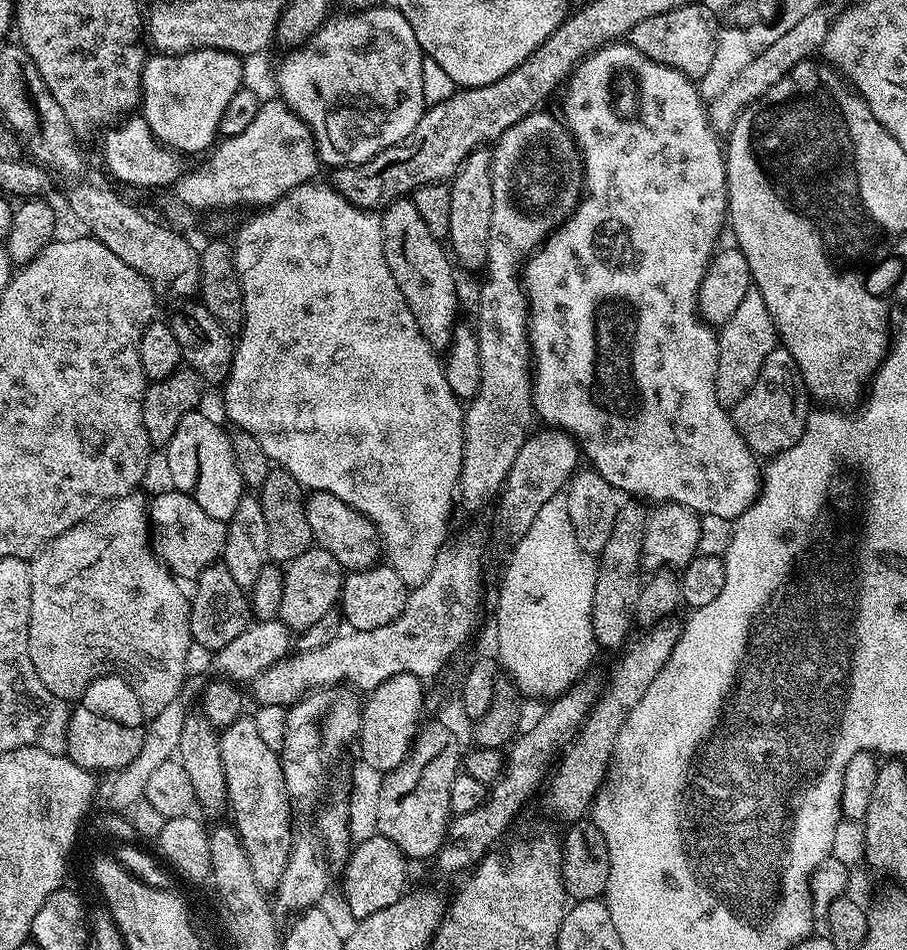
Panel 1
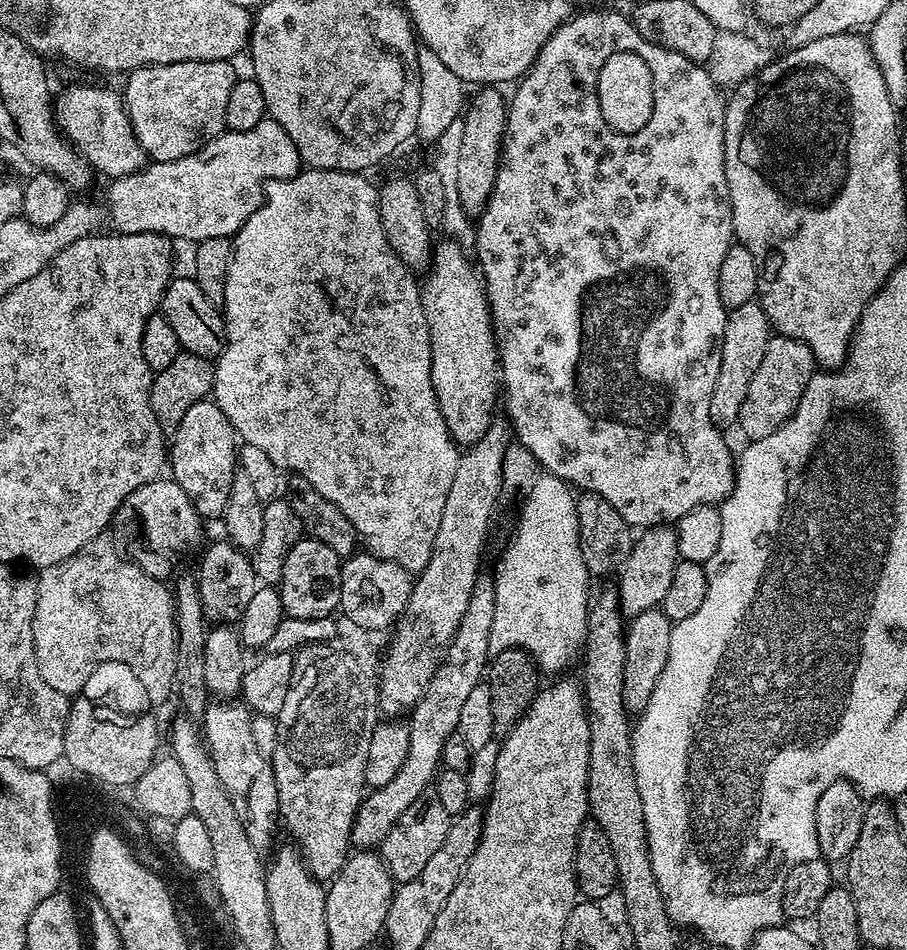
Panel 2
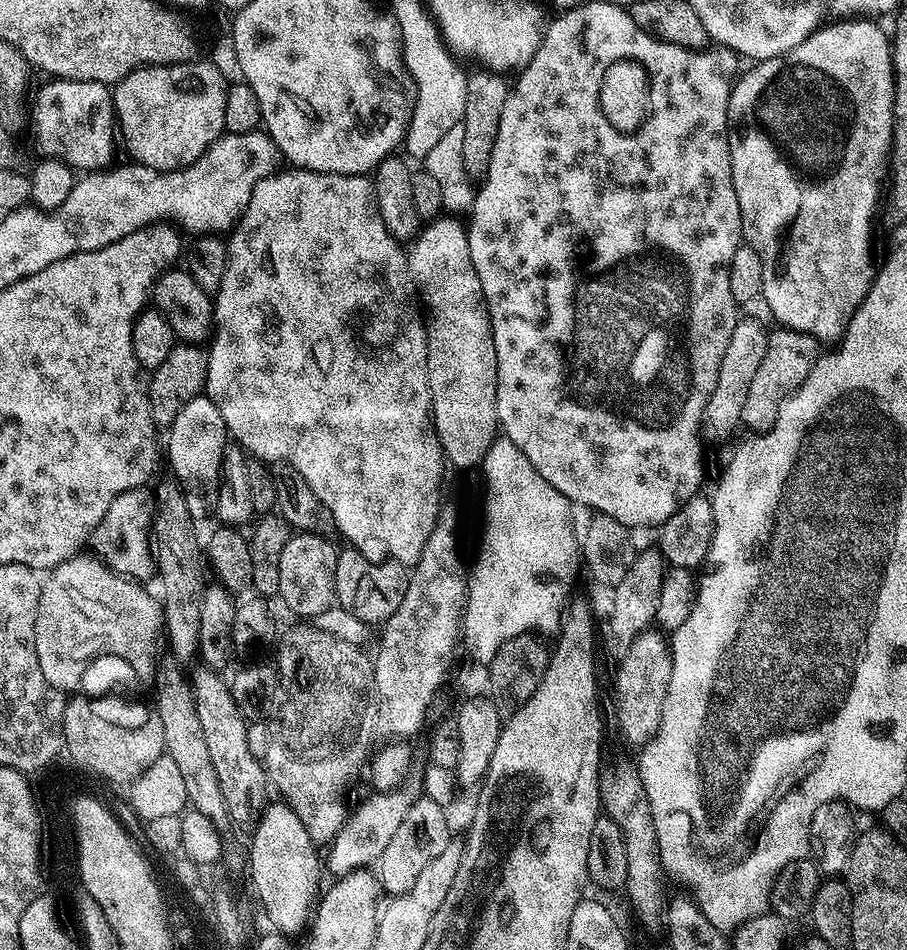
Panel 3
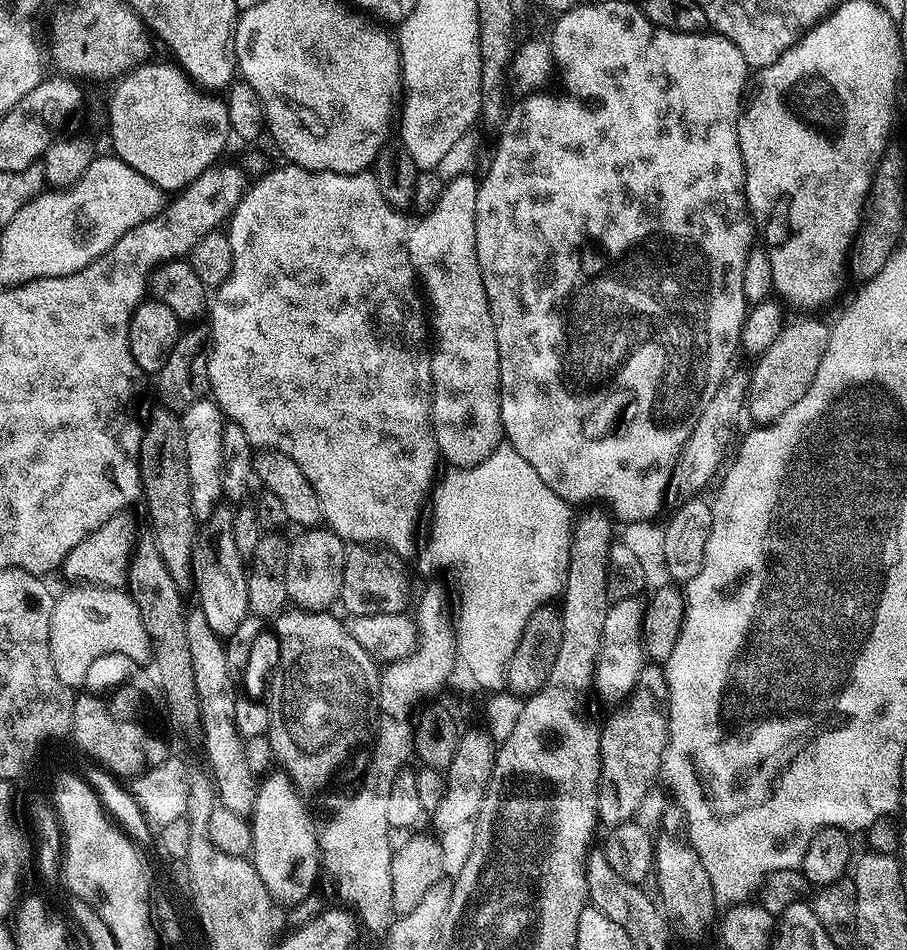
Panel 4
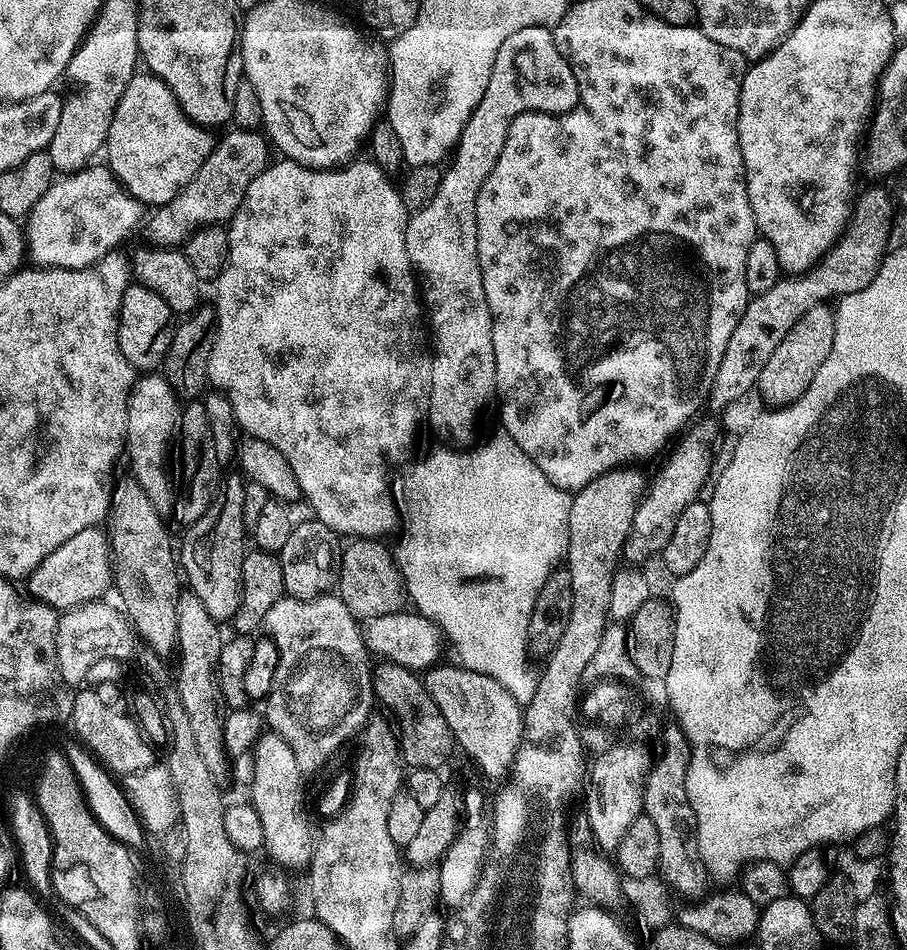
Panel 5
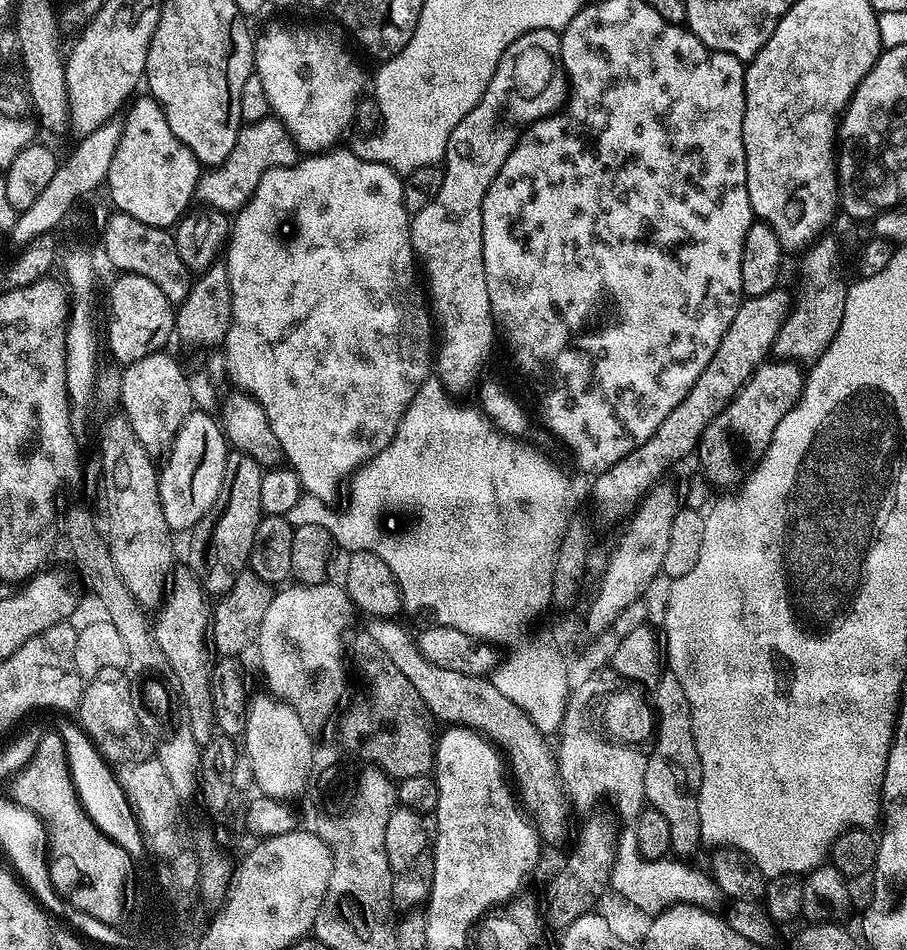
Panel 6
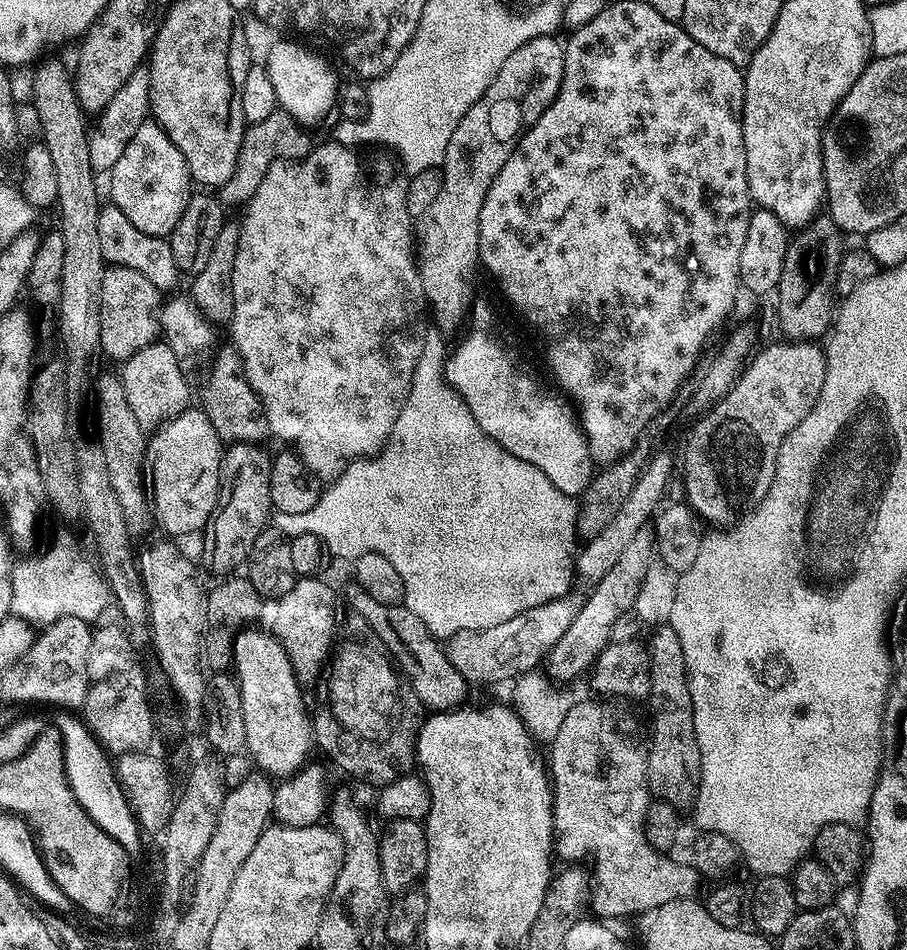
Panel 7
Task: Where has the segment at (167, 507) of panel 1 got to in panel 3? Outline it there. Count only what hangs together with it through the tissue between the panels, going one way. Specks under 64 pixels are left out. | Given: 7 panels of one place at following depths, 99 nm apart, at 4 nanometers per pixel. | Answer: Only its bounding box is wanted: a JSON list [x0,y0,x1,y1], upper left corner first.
[90,487,156,582]

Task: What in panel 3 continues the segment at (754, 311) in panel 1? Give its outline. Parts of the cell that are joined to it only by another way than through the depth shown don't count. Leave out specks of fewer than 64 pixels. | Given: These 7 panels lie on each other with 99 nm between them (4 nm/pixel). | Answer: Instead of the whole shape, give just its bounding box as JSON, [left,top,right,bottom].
[700,319,768,444]

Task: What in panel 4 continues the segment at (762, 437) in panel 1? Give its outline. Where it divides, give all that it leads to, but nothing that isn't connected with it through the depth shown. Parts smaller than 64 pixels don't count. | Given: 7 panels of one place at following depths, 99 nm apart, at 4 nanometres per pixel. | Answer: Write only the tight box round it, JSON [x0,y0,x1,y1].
[747,314,829,425]

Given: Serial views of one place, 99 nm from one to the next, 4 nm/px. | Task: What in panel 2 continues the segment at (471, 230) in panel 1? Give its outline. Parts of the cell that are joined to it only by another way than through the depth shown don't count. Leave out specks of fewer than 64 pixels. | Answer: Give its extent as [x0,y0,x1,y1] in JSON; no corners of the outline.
[458,86,508,218]

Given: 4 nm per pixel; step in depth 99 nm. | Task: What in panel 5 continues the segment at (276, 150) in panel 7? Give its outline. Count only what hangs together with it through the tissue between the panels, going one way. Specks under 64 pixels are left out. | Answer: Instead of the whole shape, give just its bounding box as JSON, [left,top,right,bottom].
[146,127,274,246]

